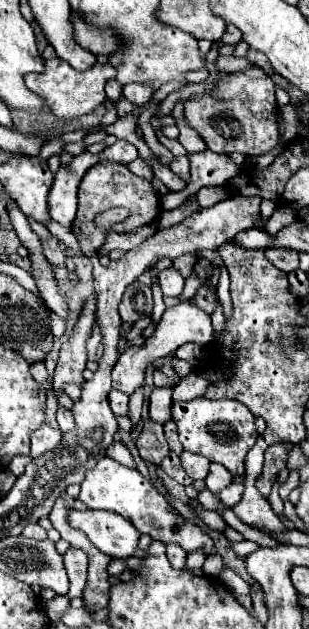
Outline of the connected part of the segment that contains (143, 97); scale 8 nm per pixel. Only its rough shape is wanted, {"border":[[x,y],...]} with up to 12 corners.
{"border":[[130,83],[124,97],[134,105],[146,105],[156,89]]}

